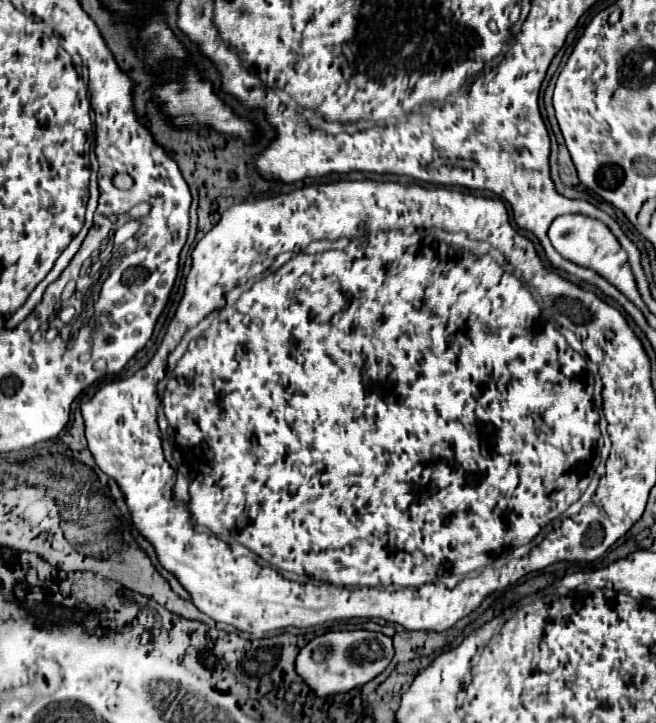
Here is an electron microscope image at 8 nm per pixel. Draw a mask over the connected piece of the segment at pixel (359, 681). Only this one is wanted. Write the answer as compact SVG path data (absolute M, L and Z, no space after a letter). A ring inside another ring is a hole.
M325 632L301 648L297 656L297 674L305 678L305 682L317 692L317 696L341 694L363 686L377 674L381 674L393 660L393 652L393 640L381 632Z

